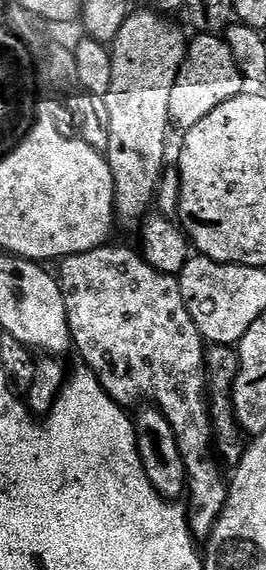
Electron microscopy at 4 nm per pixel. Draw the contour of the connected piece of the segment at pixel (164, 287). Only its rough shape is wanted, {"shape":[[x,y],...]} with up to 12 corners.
{"shape":[[129,247],[66,255],[69,337],[121,407],[152,401],[208,540],[215,458],[207,344],[180,278]]}

